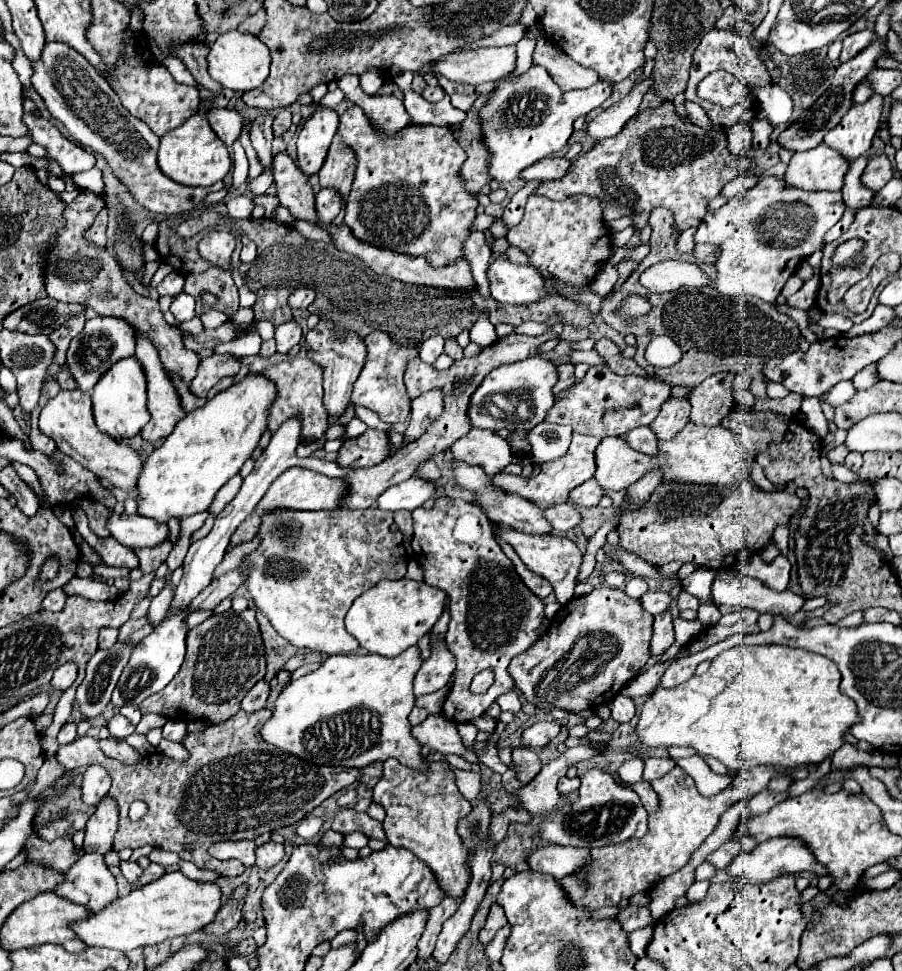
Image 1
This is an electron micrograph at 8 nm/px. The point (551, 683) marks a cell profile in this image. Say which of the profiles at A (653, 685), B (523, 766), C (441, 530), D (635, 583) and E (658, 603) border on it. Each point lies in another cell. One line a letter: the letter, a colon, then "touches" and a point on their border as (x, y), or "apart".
A: touches (631, 680)
B: apart
C: touches (518, 656)
D: touches (628, 595)
E: touches (643, 608)

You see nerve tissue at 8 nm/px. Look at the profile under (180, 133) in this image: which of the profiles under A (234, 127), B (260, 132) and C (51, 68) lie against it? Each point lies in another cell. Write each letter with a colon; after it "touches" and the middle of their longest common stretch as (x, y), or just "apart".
A: touches (216, 134)
B: apart
C: touches (176, 180)

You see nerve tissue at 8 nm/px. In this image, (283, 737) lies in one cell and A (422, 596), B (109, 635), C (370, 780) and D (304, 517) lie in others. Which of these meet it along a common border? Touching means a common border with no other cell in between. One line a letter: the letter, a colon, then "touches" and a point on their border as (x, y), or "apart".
A: touches (392, 656)
B: apart
C: touches (371, 764)
D: touches (338, 654)

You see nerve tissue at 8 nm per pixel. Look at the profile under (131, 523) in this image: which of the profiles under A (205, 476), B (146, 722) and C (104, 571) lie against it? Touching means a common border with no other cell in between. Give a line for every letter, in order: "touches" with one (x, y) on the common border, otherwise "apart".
A: touches (151, 518)
B: apart
C: apart

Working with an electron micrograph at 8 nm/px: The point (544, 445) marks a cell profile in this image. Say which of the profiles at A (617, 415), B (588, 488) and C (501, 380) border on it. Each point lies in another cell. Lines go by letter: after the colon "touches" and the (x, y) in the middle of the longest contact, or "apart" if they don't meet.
A: touches (560, 424)
B: apart
C: touches (534, 425)

